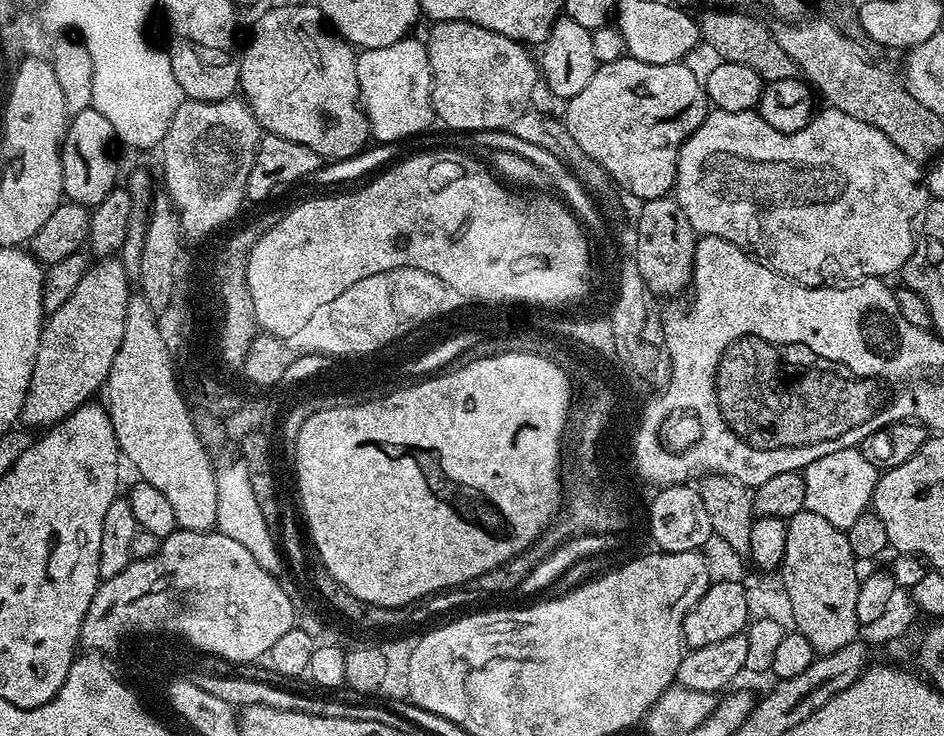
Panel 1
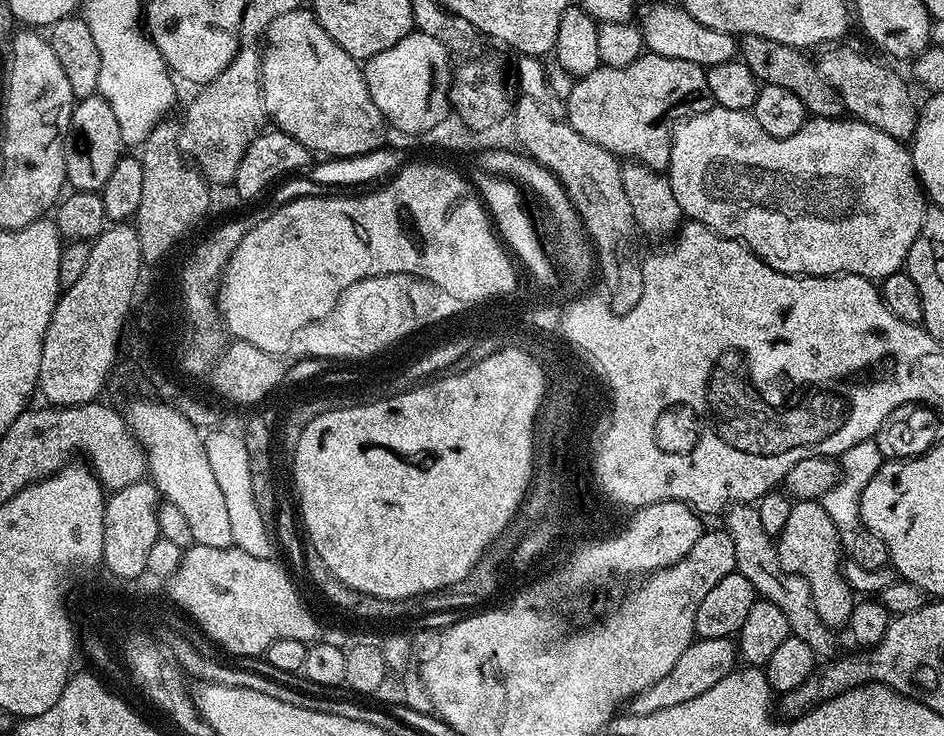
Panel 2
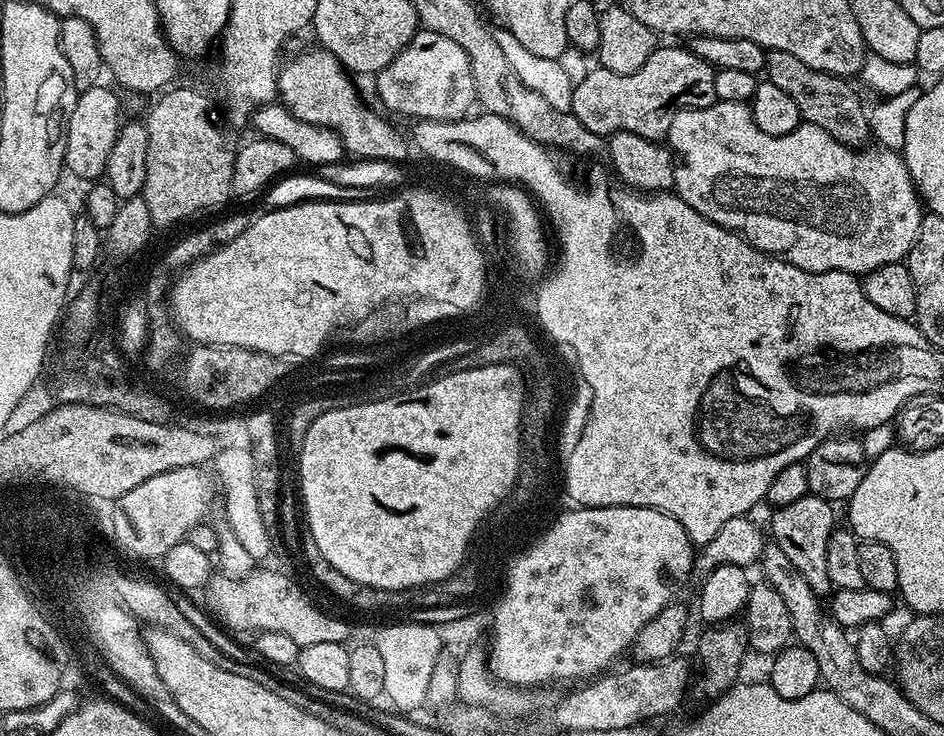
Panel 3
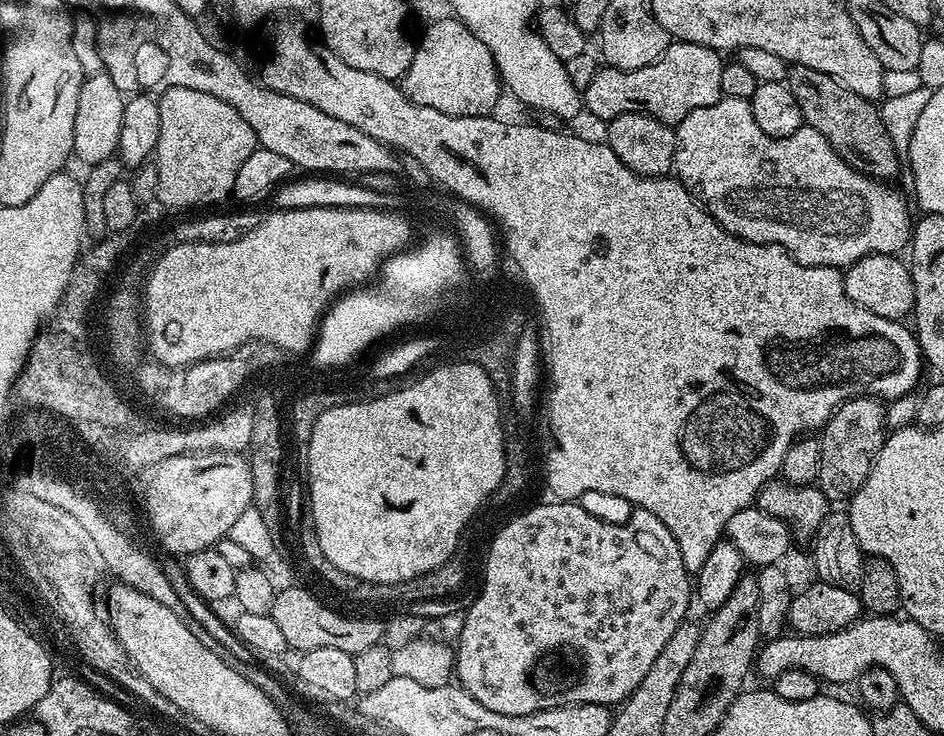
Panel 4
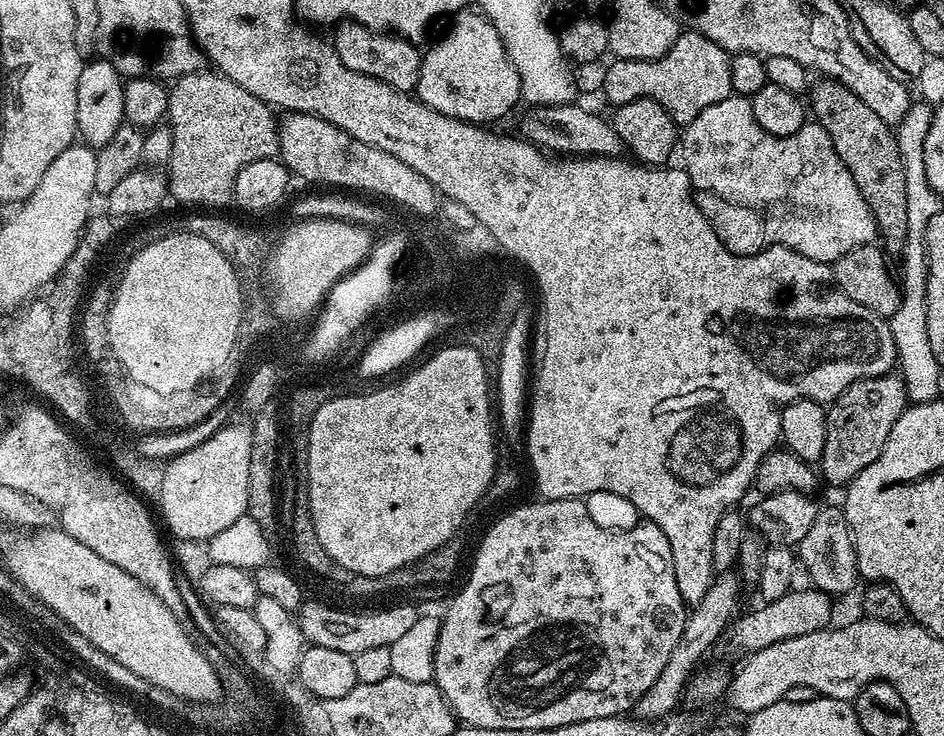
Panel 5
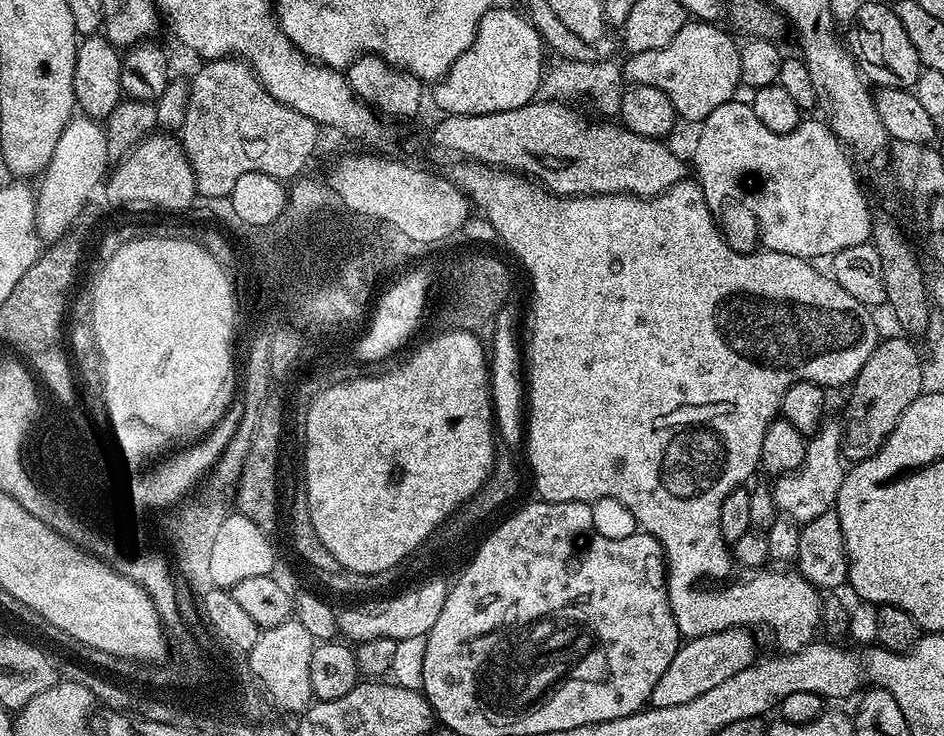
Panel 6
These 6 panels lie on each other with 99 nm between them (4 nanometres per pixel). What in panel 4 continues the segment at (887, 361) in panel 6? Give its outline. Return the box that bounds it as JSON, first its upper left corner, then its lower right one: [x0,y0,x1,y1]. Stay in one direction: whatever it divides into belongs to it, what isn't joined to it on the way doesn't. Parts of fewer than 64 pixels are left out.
[818,396,886,501]

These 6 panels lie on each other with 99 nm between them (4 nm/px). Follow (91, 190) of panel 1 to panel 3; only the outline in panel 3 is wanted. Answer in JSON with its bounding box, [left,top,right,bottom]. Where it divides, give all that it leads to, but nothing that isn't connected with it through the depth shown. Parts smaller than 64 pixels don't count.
[64,82,122,182]

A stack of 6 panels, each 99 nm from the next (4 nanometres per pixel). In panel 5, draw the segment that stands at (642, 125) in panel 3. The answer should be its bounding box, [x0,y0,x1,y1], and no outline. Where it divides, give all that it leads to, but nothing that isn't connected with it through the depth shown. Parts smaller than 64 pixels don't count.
[602,30,733,126]

